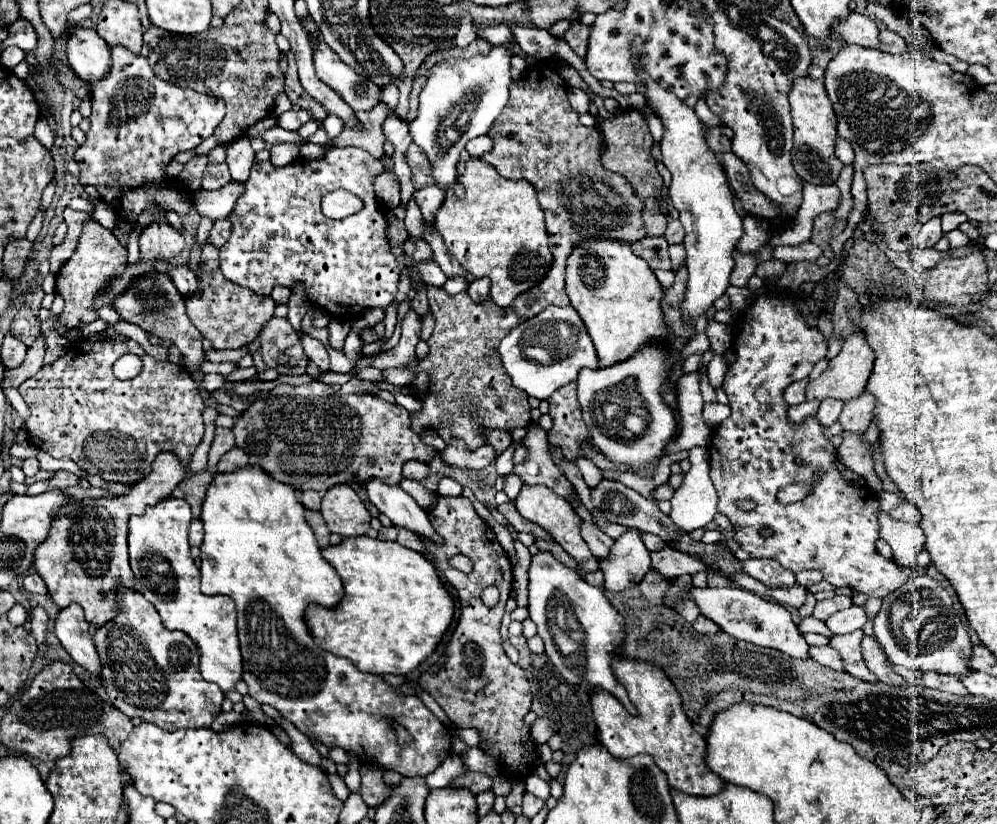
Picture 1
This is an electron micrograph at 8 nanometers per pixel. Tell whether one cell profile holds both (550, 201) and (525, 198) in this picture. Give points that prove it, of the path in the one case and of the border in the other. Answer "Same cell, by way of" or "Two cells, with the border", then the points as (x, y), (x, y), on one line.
Two cells, with the border (485, 162), (494, 166), (495, 170), (507, 180), (526, 180), (533, 186), (541, 205), (541, 210), (544, 212), (548, 243), (553, 256)

